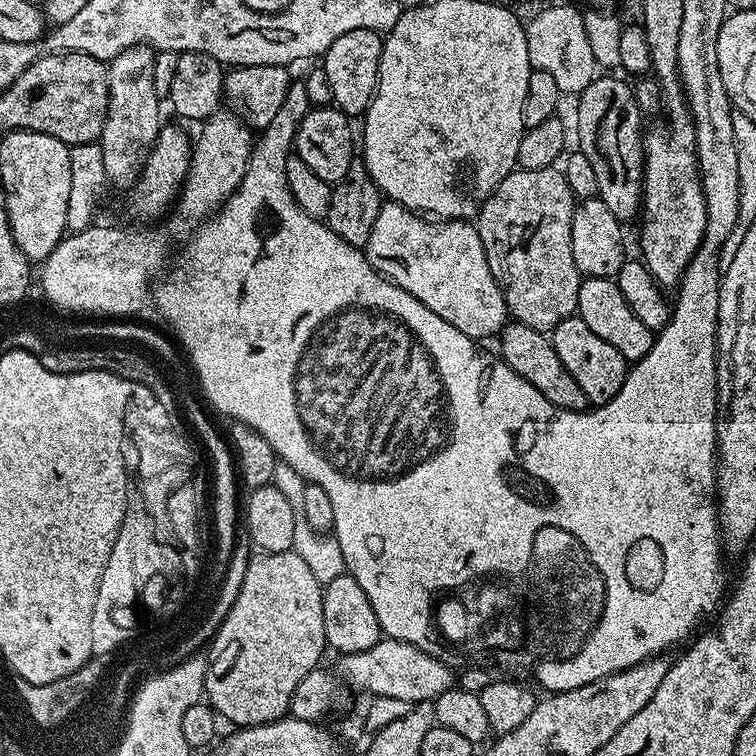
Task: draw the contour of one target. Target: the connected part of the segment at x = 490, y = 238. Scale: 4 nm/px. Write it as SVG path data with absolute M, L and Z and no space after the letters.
M553 166L543 168L542 170L526 170L525 168L517 167L506 178L502 178L502 182L490 194L490 198L486 198L486 202L480 207L480 211L476 213L474 223L478 230L478 238L482 238L482 246L486 250L486 262L490 266L490 274L494 274L494 278L498 282L498 286L504 295L504 301L508 307L511 319L515 323L525 324L534 330L548 334L558 326L558 322L562 322L566 318L576 315L578 286L580 285L582 277L578 266L574 266L574 250L572 249L570 230L572 229L572 219L574 218L574 210L576 209L577 203L577 197L572 195L564 173L559 167Z

